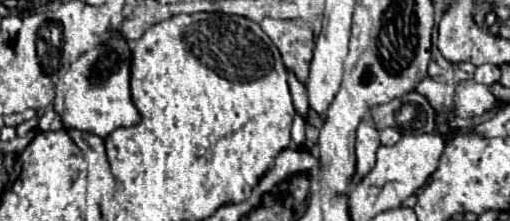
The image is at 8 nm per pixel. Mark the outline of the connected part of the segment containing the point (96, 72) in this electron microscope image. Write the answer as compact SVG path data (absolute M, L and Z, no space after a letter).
M114 38L106 44L98 44L94 50L88 50L72 62L70 70L58 80L56 96L52 110L60 114L62 124L70 130L90 132L98 138L106 138L118 128L134 126L140 122L140 114L130 98L130 60L132 52L128 42Z

